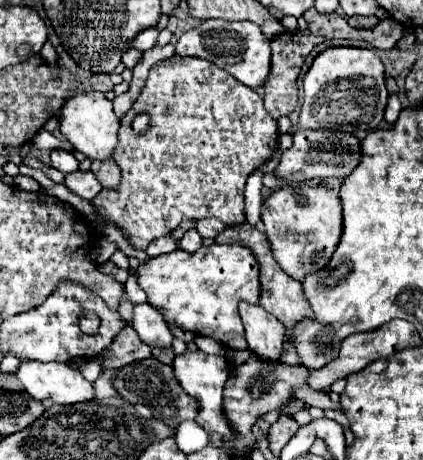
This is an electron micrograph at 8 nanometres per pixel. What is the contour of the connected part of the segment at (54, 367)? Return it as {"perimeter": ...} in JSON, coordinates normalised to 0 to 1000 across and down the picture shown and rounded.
{"perimeter":[[[61,783],[47,791],[38,817],[61,843],[61,852],[85,870],[123,870],[128,878],[184,878],[184,874],[222,865],[217,835],[199,826],[199,817],[184,804],[170,804],[161,791],[137,791],[137,787],[104,791],[85,783]]]}

